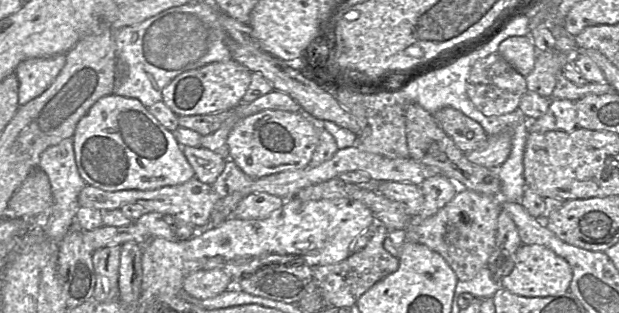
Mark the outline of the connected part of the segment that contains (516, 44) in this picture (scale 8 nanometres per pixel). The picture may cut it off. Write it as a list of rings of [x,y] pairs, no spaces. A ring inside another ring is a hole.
[[[529,32],[526,36],[513,36],[505,39],[499,44],[497,53],[519,74],[526,77],[535,65],[538,51]]]

